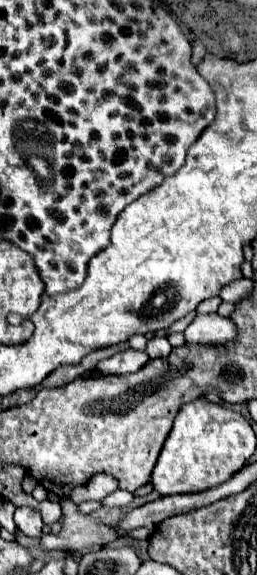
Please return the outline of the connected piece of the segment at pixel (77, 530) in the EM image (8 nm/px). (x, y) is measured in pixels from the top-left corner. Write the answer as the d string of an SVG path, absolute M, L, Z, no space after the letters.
M68 498L60 500L62 512L64 512L64 524L62 532L58 536L54 534L44 534L40 538L40 550L62 550L62 552L72 552L72 550L86 550L90 546L104 546L108 542L114 542L114 534L108 526L94 522L88 514L78 512L76 504L70 502Z

